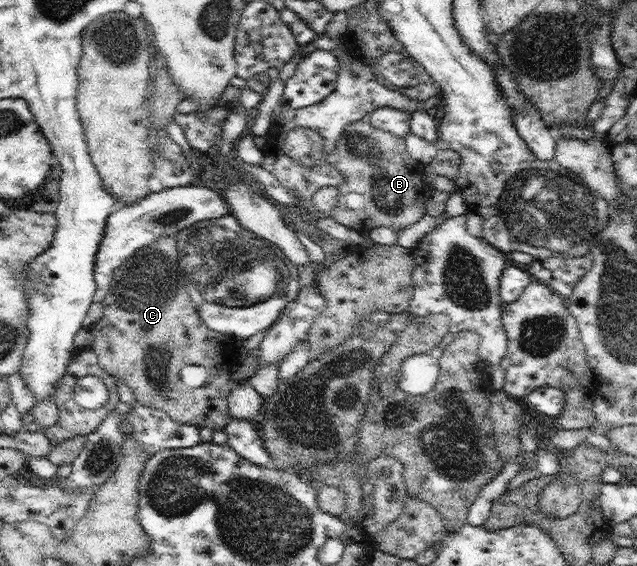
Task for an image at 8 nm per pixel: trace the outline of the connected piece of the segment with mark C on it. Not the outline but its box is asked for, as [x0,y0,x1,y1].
[90,236,238,432]

